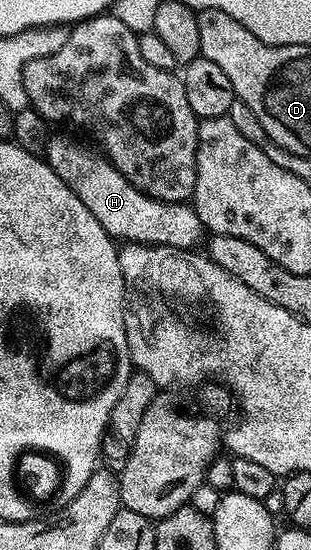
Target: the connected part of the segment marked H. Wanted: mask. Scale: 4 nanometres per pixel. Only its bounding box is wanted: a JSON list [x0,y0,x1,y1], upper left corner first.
[44,135,204,249]

